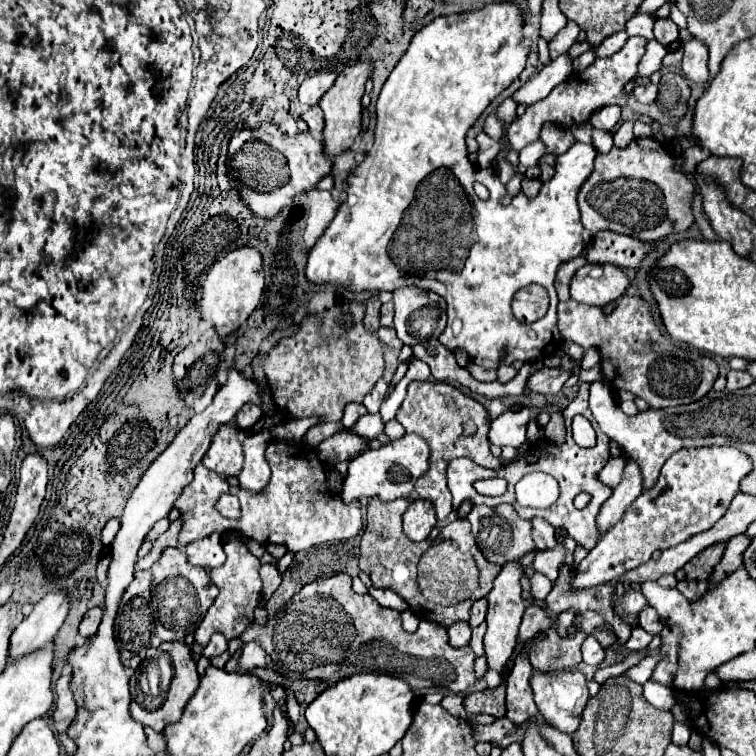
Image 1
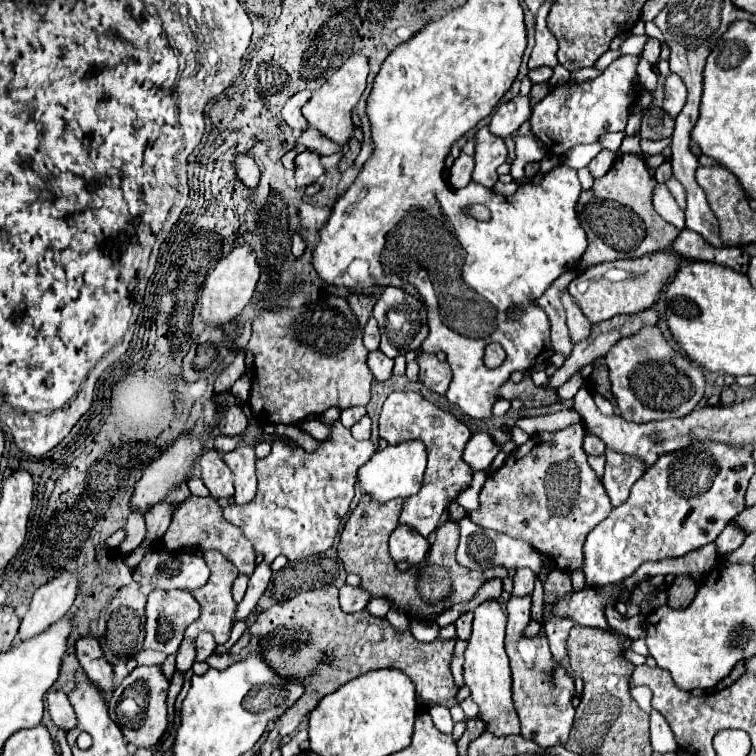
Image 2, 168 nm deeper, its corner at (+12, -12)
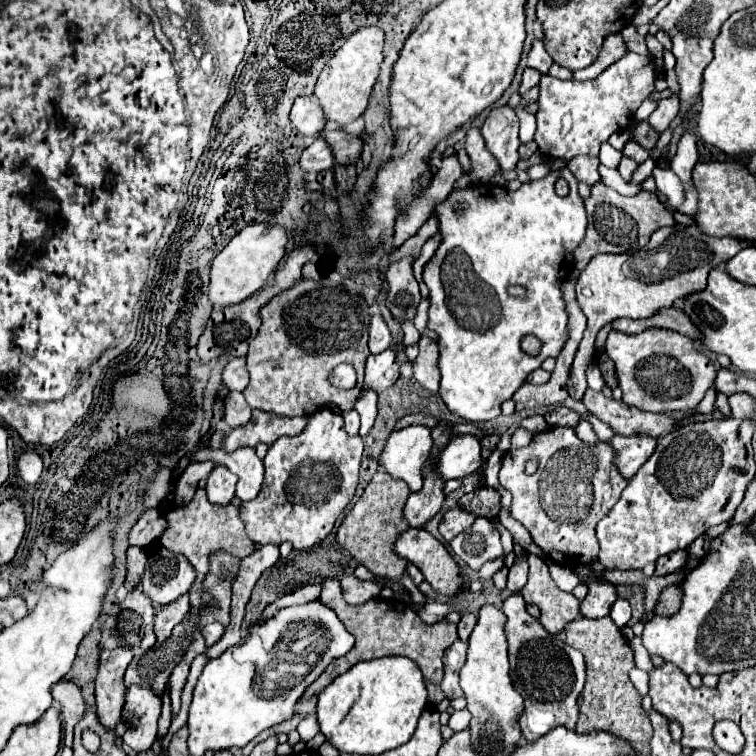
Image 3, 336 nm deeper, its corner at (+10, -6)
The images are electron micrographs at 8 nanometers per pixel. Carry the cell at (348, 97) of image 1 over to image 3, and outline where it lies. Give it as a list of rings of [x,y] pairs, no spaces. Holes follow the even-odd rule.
[[[362,26],[354,34],[346,38],[346,42],[334,52],[334,56],[326,62],[322,74],[316,82],[316,98],[328,120],[344,126],[356,120],[368,106],[368,96],[378,80],[380,66],[384,62],[382,56],[384,46],[384,32],[378,26]]]

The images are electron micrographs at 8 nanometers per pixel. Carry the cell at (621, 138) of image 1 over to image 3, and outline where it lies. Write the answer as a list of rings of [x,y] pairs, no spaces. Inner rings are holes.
[[[578,156],[578,158],[572,158],[566,168],[576,176],[578,182],[584,182],[588,186],[594,186],[598,180],[600,180],[600,174],[598,174],[598,158],[586,158],[586,156]]]

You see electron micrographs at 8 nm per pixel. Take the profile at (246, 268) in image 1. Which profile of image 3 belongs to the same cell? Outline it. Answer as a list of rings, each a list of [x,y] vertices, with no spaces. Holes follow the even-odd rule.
[[[254,222],[244,226],[226,246],[224,250],[212,260],[210,272],[210,300],[218,306],[232,306],[254,292],[262,290],[268,276],[276,272],[280,260],[286,256],[288,234],[284,226],[268,226],[264,222]]]

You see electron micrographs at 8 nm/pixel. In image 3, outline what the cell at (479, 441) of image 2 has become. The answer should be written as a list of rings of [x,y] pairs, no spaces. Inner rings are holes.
[[[454,436],[438,454],[436,474],[442,480],[464,478],[482,466],[480,440],[474,436]]]

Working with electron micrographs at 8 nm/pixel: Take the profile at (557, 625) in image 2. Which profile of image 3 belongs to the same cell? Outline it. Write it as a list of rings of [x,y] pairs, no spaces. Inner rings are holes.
[[[528,554],[528,562],[530,562],[528,582],[520,594],[526,602],[536,604],[540,608],[542,626],[550,634],[558,634],[560,630],[564,630],[568,622],[576,620],[580,600],[574,594],[558,590],[542,558]]]

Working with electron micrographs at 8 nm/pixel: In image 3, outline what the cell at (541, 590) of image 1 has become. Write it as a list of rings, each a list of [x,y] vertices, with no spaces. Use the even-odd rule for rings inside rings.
[[[520,592],[504,600],[502,612],[506,614],[506,638],[508,638],[508,660],[510,660],[510,678],[516,692],[524,700],[524,714],[520,716],[520,728],[526,742],[534,742],[554,726],[576,728],[578,722],[578,704],[576,698],[582,692],[586,678],[584,656],[568,646],[558,636],[552,636],[544,626],[526,612],[526,602]]]

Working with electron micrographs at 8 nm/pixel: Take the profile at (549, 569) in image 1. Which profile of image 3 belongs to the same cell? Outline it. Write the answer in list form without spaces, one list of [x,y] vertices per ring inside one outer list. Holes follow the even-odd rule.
[[[516,556],[514,564],[508,568],[508,582],[506,582],[506,590],[510,592],[520,592],[522,586],[526,584],[528,578],[528,562],[522,556]]]

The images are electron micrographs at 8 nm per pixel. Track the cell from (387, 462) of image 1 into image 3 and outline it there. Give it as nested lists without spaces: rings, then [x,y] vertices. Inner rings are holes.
[[[412,424],[392,432],[380,456],[380,464],[390,476],[404,480],[412,492],[422,488],[422,466],[430,458],[434,440],[432,430],[422,424]]]

